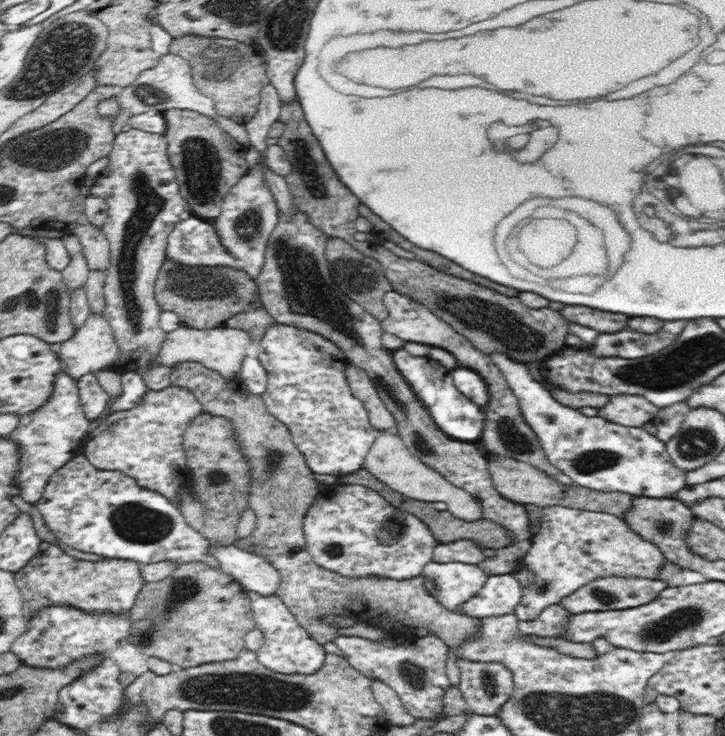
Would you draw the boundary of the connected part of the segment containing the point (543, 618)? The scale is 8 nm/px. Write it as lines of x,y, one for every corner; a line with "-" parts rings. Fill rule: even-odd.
554,604
554,606
544,608
542,614
532,622
518,620
518,630
522,634
532,634
532,636
542,636
542,638
562,638
564,624
570,616
572,614
562,604

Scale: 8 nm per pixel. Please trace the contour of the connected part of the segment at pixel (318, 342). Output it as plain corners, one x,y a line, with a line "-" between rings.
272,324
268,332
262,336
260,344
262,348
258,360
268,372
268,388
262,394
264,406
274,418
278,418
284,426
288,426
296,448
308,460
308,468
314,474
336,476
336,478
364,470
364,462
370,454
374,440
378,438
378,430
372,426
370,414
364,408
364,404
352,394
352,388
346,380
348,358
344,356
344,352
334,342
326,340
322,334
314,334
302,328
282,326
282,324
276,326

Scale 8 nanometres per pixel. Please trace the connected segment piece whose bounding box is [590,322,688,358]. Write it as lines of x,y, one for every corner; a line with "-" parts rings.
664,322
662,330
656,334
638,334
630,330
620,330
616,334
600,334
590,348
594,356
618,356
618,358
638,358
658,352
678,338
688,322

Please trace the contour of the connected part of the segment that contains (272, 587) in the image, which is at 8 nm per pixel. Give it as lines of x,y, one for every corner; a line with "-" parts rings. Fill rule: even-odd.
210,544
210,556
214,556
222,564
222,572
232,574
234,580
242,584
246,592
256,592
266,598
278,594
282,576
262,556
244,552
234,544
220,548

